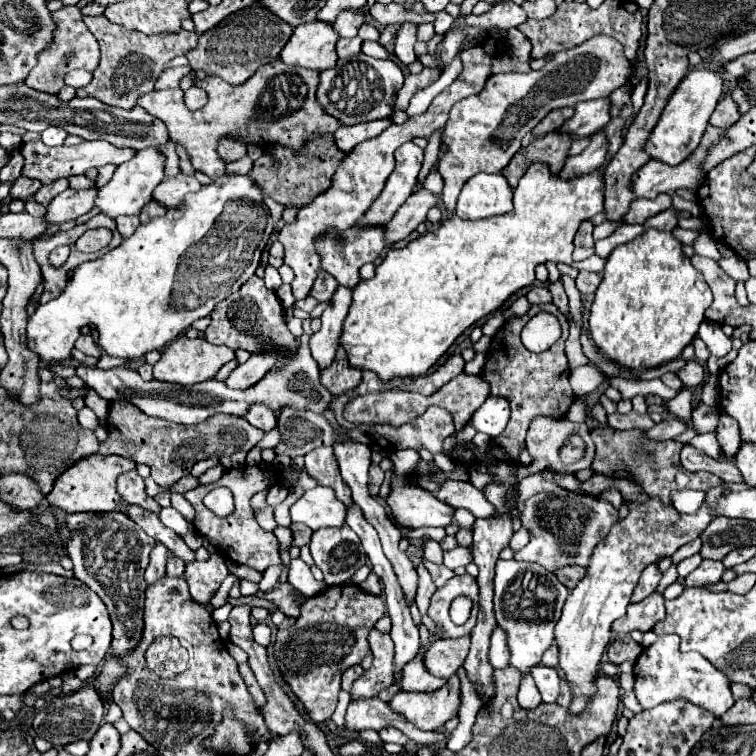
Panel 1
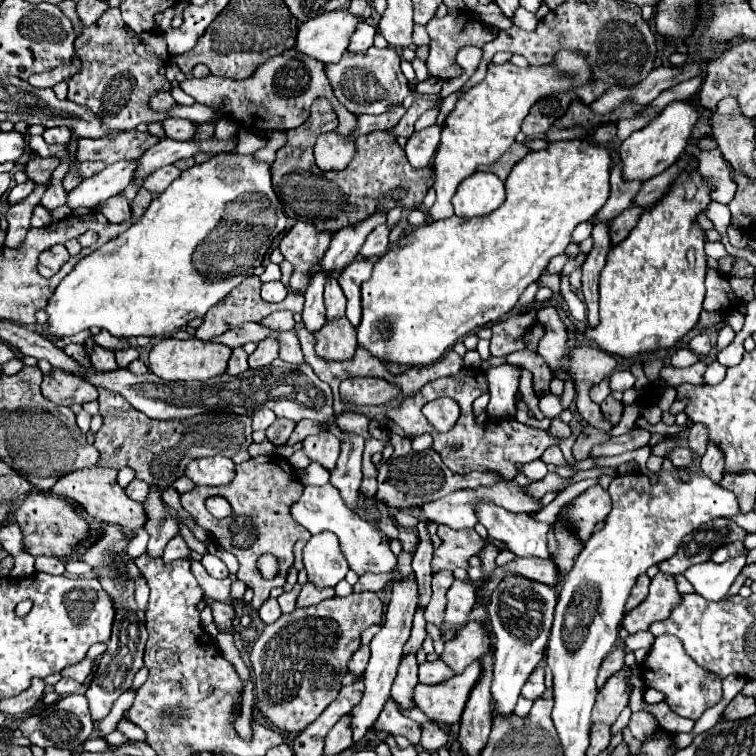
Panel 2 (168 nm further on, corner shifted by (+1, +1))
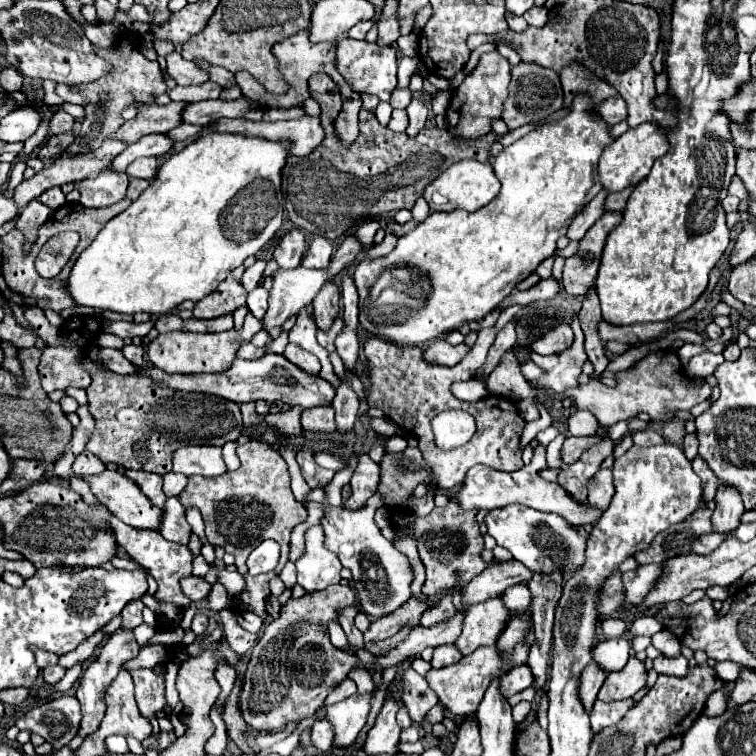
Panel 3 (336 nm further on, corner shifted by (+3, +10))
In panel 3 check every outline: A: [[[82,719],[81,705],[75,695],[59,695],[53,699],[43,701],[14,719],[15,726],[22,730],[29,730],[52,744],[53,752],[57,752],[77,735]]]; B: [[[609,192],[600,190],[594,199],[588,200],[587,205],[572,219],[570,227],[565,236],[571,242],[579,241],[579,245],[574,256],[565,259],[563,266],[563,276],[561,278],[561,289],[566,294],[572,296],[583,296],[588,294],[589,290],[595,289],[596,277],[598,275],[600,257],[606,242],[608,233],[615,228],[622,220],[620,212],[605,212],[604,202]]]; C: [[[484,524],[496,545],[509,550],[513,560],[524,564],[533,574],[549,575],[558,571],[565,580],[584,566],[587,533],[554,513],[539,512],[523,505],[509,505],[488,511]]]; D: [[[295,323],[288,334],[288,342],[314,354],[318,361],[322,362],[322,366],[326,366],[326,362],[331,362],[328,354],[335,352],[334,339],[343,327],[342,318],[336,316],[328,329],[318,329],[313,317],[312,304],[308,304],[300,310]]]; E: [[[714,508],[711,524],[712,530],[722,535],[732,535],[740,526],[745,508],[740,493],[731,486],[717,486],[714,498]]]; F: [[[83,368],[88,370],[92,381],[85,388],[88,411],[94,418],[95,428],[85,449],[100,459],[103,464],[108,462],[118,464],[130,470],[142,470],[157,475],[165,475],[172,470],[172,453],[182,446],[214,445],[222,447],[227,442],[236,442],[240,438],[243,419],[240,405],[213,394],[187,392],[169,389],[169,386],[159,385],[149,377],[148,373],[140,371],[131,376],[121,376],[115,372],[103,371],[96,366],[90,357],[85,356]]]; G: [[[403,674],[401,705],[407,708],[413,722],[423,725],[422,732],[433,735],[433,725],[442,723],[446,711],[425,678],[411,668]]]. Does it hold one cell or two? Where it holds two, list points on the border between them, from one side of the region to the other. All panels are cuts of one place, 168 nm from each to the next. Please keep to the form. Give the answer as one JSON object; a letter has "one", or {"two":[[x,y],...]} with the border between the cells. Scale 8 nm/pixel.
{"A":"one","B":{"two":[[604,211],[591,226],[578,240]]},"C":"one","D":{"two":[[318,329],[316,331],[316,340],[329,352]]},"E":"one","F":"one","G":{"two":[[438,705],[433,706],[424,716],[424,719],[432,725]]}}

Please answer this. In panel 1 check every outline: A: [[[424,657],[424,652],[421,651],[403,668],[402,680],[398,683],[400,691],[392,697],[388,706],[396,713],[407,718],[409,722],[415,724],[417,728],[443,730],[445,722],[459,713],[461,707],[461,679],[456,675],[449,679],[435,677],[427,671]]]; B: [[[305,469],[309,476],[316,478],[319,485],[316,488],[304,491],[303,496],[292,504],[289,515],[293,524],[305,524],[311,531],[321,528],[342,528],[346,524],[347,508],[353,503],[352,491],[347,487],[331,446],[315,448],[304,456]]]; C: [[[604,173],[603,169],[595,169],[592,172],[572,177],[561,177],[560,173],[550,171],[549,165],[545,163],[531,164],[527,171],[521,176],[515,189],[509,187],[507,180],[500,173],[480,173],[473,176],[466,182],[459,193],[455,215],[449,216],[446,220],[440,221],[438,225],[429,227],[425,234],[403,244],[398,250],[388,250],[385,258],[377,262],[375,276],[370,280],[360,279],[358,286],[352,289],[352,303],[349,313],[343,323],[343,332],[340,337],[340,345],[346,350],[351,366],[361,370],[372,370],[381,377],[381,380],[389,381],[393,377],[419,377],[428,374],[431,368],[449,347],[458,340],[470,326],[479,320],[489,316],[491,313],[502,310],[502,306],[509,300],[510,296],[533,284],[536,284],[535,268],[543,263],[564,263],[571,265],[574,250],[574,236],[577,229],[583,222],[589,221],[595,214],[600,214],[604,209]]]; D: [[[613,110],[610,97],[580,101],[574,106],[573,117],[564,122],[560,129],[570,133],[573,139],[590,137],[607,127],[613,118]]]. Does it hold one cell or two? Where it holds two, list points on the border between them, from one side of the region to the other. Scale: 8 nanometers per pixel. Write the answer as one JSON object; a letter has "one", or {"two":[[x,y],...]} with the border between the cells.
{"A":{"two":[[446,679],[443,685],[433,691],[400,691]]},"B":{"two":[[319,485],[327,485],[336,497],[348,506]]},"C":{"two":[[512,189],[513,207],[506,213],[490,215],[476,220],[469,220],[455,215]]},"D":"one"}

